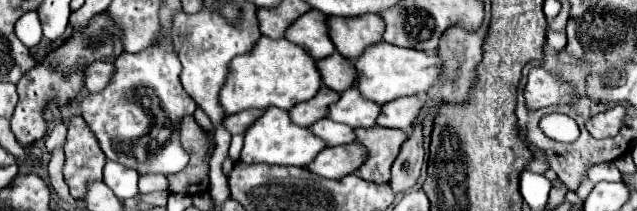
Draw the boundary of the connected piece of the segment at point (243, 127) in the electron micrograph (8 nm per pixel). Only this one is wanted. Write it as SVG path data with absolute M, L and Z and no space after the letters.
M246 110L246 112L238 112L238 114L230 114L224 118L224 128L236 136L236 134L244 134L258 118L260 118L262 110Z

